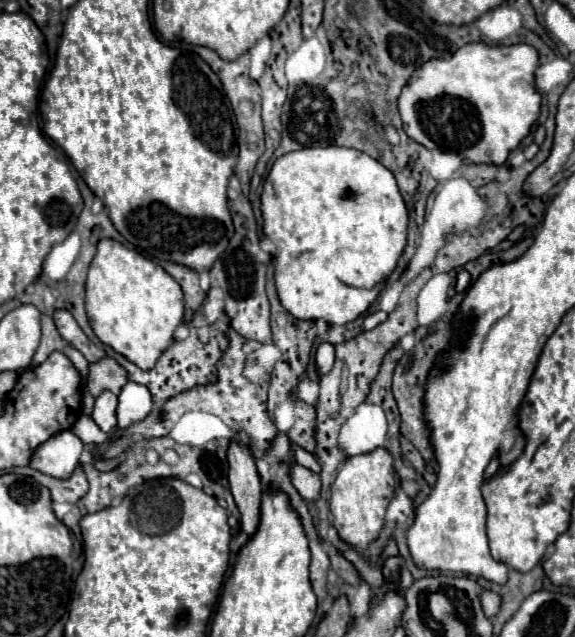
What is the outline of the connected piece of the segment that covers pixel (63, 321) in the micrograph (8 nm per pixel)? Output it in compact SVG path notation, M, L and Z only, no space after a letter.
M55 310L53 320L55 320L55 326L57 326L61 338L63 338L67 344L71 344L73 348L77 348L91 364L93 364L93 362L99 362L101 358L105 358L105 350L97 348L97 346L83 334L83 330L81 330L79 324L75 322L75 318L71 318L71 312L67 312L67 310Z

